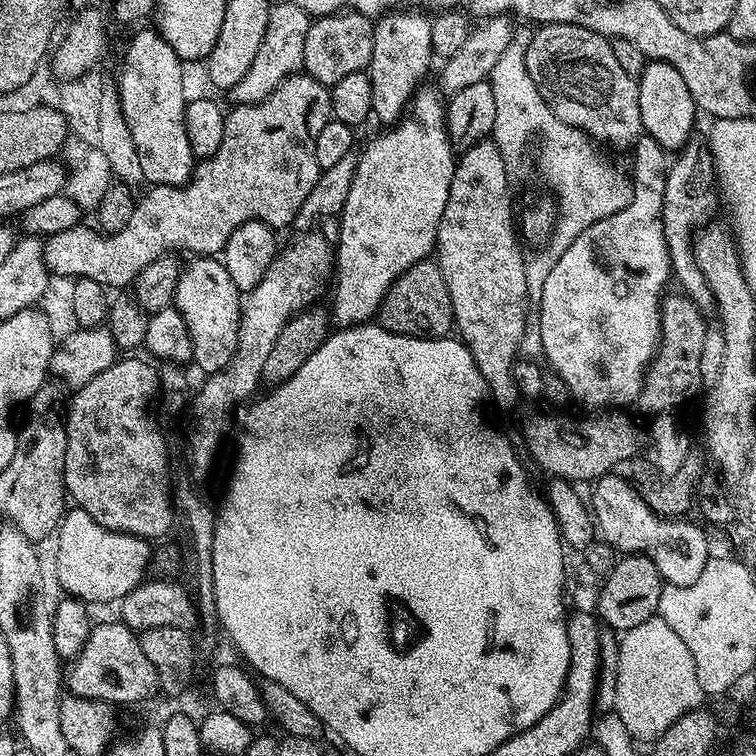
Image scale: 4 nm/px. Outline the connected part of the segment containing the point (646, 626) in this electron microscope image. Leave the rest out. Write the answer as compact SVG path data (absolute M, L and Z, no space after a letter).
M658 614L623 633L617 645L617 696L613 711L633 739L646 744L659 739L680 717L697 711L706 697L698 683L693 655Z

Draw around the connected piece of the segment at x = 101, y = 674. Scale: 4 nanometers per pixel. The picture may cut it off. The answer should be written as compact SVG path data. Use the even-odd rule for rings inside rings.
M123 622L115 623L97 623L91 629L84 649L67 665L66 688L71 695L107 701L112 706L140 704L152 695L157 695L160 687L158 670L154 670L150 658L146 658L139 635Z

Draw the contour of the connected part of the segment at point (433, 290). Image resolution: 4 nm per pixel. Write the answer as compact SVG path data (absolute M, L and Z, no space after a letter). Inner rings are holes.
M435 259L419 260L388 287L380 303L378 323L388 332L423 340L443 340L453 331L450 293Z

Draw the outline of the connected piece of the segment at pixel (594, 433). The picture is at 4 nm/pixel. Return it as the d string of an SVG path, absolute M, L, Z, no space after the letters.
M536 416L528 425L524 428L524 444L528 447L528 452L532 455L532 460L541 468L544 472L549 472L549 477L558 480L570 480L573 482L581 482L580 480L589 480L589 482L595 482L600 477L611 473L618 462L622 462L623 459L630 459L635 457L641 450L640 448L640 436L636 433L636 428L628 420L575 420L572 416Z

